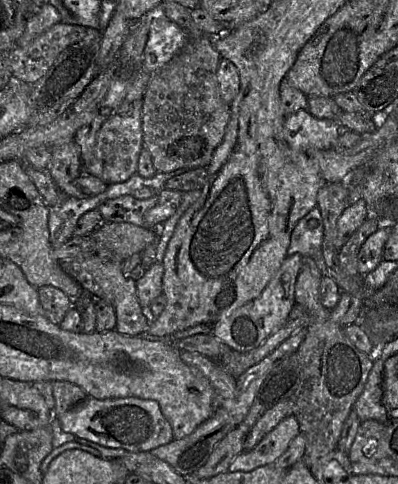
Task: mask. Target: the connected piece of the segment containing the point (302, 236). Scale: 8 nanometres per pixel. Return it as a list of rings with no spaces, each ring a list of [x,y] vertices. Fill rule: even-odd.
[[[318,206],[301,218],[291,233],[287,255],[295,253],[302,257],[321,258],[324,238],[324,223]]]

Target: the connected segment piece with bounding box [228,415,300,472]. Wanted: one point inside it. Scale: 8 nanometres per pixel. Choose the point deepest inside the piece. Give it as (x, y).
(276, 442)

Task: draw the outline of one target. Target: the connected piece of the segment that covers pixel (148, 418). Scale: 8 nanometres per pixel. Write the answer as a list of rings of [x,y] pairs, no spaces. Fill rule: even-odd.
[[[88,397],[72,409],[58,417],[64,432],[85,438],[102,446],[121,448],[129,452],[146,452],[168,444],[174,439],[170,422],[161,412],[158,402],[137,397],[97,399]]]

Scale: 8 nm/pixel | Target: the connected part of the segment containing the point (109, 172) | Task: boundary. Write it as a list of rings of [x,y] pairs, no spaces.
[[[143,99],[136,101],[124,100],[119,108],[109,116],[99,130],[93,157],[83,165],[82,173],[98,177],[107,185],[127,181],[138,170],[138,161],[142,151]]]

